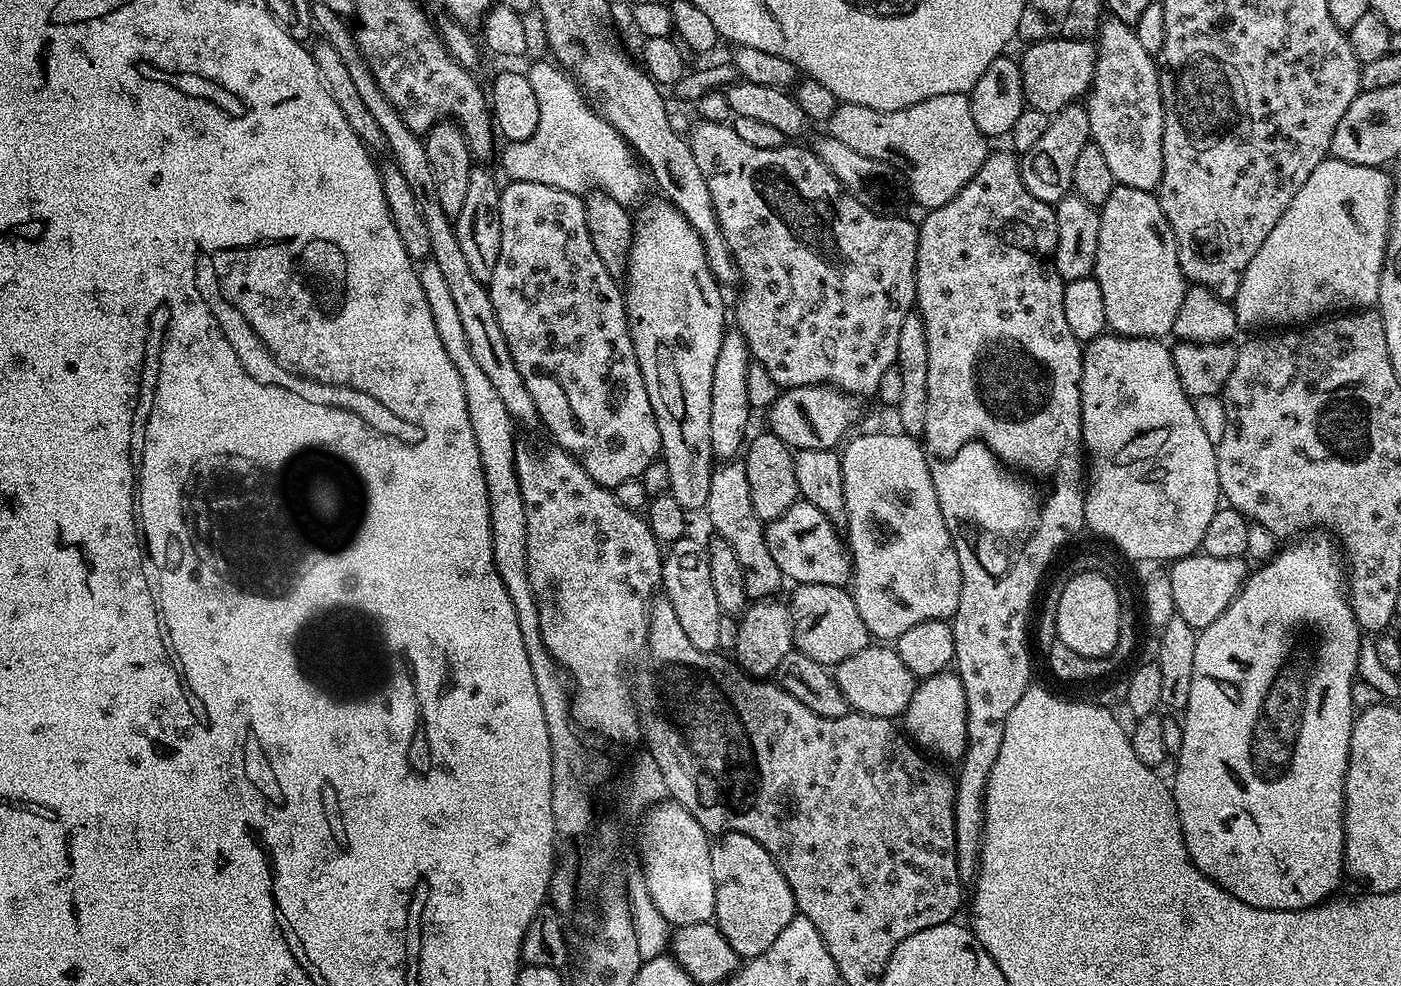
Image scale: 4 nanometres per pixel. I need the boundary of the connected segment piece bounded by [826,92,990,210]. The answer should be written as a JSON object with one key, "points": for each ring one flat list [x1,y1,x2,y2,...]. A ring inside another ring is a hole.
{"points":[[962,92,938,94,914,106,889,112,840,102,826,128,850,150,892,165,903,179,904,176,908,179,913,198,924,210,946,206,946,202,953,200,958,190,978,174,990,151,989,141,978,130,974,114,970,114,970,99]]}

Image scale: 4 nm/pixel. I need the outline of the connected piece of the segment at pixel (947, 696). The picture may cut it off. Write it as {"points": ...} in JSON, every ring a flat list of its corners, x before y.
{"points":[[952,670,923,677,917,683,914,698,910,698,910,706,902,717,902,724,905,724,903,727,906,729,907,735,925,753,931,754,933,757,941,756,941,758,936,757,941,761,952,760,952,762,958,762,964,756,968,745,967,722,966,690,960,677]]}

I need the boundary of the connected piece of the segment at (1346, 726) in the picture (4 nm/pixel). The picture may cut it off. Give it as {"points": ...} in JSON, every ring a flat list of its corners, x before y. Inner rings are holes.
{"points":[[1300,538,1293,548,1281,547,1276,555,1271,557,1267,562,1259,565,1260,569,1253,571,1245,580,1243,588,1230,602,1230,606,1226,606,1226,610,1218,618,1214,618,1214,622,1210,622,1210,626,1199,629,1196,645,1194,646,1194,679,1190,681,1190,702,1185,706,1182,713,1182,723,1184,733,1182,734,1182,750,1175,753,1176,760,1176,777,1170,780,1172,797,1176,803,1176,809,1180,811,1180,825,1182,826,1182,834,1184,835,1184,845,1190,854,1190,858,1194,862,1194,866,1198,866,1198,870,1202,870,1204,876,1210,877,1218,886,1222,886,1230,894,1234,894,1234,898,1238,898,1242,902,1246,902,1255,908,1262,910,1302,910,1309,908,1315,904,1323,904,1325,900,1333,895,1332,892,1340,884,1340,879,1345,879,1346,869,1344,866,1344,779,1346,778,1346,770,1348,769,1348,759,1350,758,1350,734,1352,733,1352,722,1354,719,1354,711,1352,712,1352,679,1357,679,1358,673,1358,654,1362,643,1362,629,1360,623,1356,620,1356,615,1352,613,1352,604,1348,600,1346,591,1346,568,1342,563,1341,553,1338,551,1337,545,1331,539,1328,540,1304,540,1308,538]]}

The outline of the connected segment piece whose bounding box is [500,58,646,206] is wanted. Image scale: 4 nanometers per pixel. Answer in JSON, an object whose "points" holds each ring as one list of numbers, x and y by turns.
{"points":[[551,59,540,60,532,69,527,69,526,75,530,86,534,86,534,98,538,98,538,126,534,134,523,142,512,142,500,156,500,164,509,181,544,183,558,190,584,194,593,188,617,200,619,204,632,206,632,203,644,192,646,172,641,161,634,155,628,141,621,138,618,130,610,126,601,116,597,116,593,108,588,107,575,80]]}

